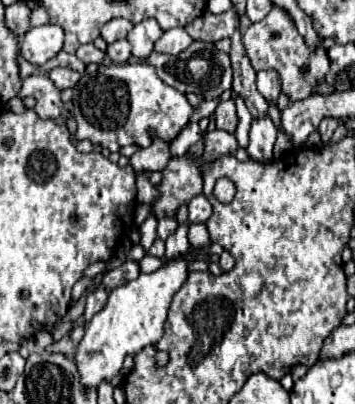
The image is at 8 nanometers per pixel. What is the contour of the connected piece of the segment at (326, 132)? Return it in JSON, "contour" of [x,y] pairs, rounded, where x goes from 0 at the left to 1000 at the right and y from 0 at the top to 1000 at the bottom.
{"contour":[[[915,292],[915,297],[899,307],[899,332],[904,332],[904,351],[910,351],[910,356],[927,356],[932,332],[944,327],[949,307],[955,307],[955,302],[938,297],[938,292]]]}

